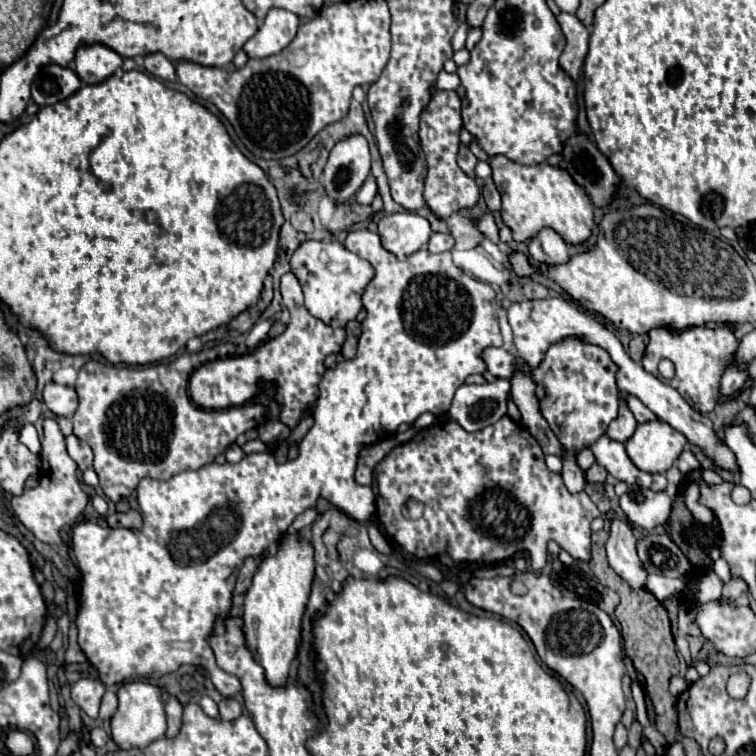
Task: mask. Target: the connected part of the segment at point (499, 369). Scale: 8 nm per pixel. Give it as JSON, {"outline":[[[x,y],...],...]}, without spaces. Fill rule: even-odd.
{"outline":[[[488,347],[488,349],[484,349],[484,353],[480,357],[486,363],[486,369],[494,377],[510,379],[512,371],[514,371],[514,359],[516,357],[508,349],[504,349],[504,347]]]}

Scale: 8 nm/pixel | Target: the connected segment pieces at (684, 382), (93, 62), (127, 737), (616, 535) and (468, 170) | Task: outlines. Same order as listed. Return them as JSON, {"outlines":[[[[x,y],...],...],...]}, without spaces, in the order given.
{"outlines":[[[[690,327],[683,331],[670,331],[670,329],[652,329],[650,341],[646,345],[646,353],[642,359],[642,367],[660,377],[658,363],[660,359],[670,359],[676,367],[676,377],[668,381],[672,389],[676,389],[688,403],[694,405],[698,413],[710,413],[716,403],[720,401],[720,379],[736,353],[736,337],[726,327]]],[[[102,43],[82,45],[74,55],[74,71],[84,83],[100,83],[122,67],[122,57]]],[[[126,681],[118,689],[118,711],[112,717],[112,739],[122,749],[146,747],[156,739],[162,739],[166,731],[166,713],[162,703],[162,687],[150,681]]],[[[614,519],[610,527],[610,537],[605,544],[610,567],[632,587],[644,589],[648,571],[644,569],[638,557],[638,539],[634,537],[630,525],[626,521]]],[[[462,145],[462,147],[460,147],[460,153],[458,153],[458,165],[460,165],[460,169],[462,169],[468,177],[472,177],[472,179],[476,179],[476,173],[474,173],[476,163],[478,163],[478,159],[470,153],[468,147]]]]}

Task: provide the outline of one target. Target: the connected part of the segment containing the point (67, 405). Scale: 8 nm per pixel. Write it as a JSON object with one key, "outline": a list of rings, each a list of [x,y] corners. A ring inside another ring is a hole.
{"outline":[[[54,381],[46,383],[42,399],[48,405],[48,409],[58,417],[72,417],[76,411],[76,405],[78,405],[76,389],[68,387],[68,385],[58,385]]]}

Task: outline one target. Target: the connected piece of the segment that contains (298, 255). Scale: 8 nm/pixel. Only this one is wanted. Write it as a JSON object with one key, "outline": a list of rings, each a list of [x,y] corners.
{"outline":[[[306,241],[302,243],[292,259],[292,273],[298,277],[304,291],[304,305],[312,317],[324,321],[330,327],[346,327],[348,321],[354,321],[362,311],[362,293],[368,287],[368,281],[374,277],[372,265],[344,249],[338,241]]]}

